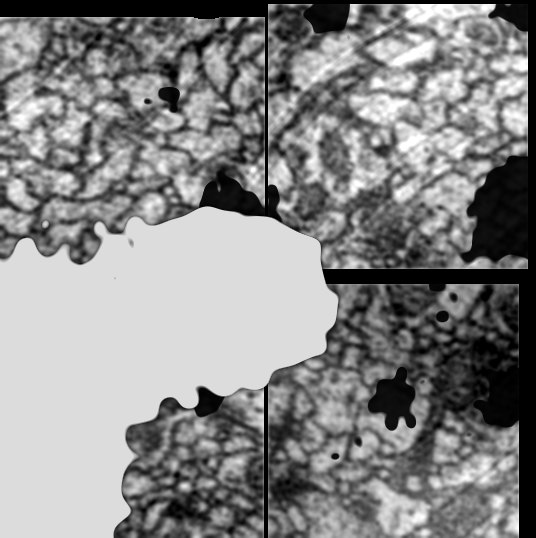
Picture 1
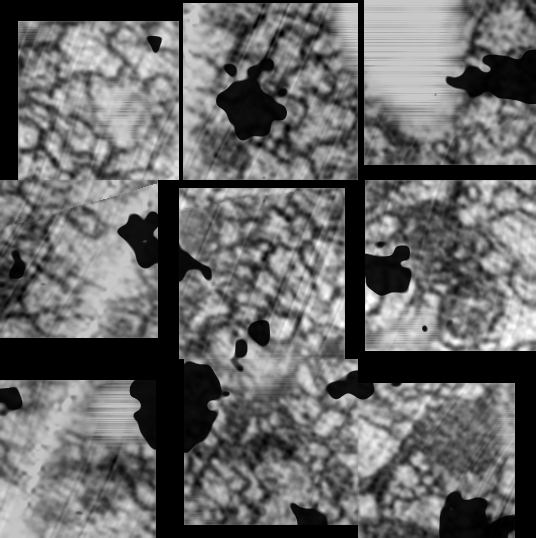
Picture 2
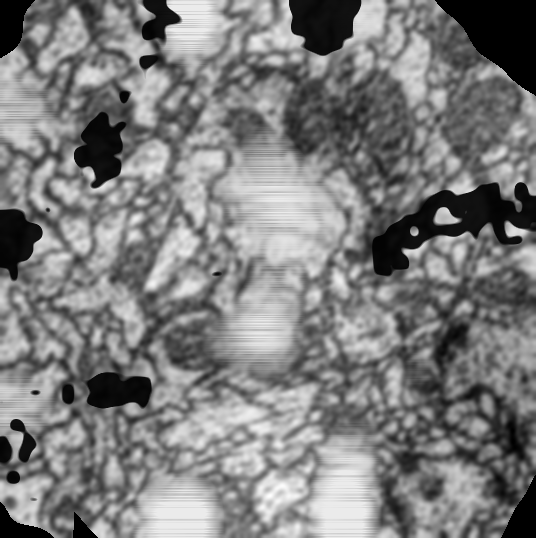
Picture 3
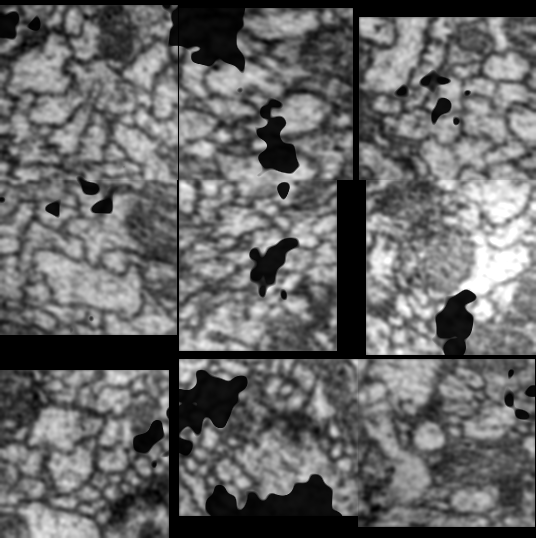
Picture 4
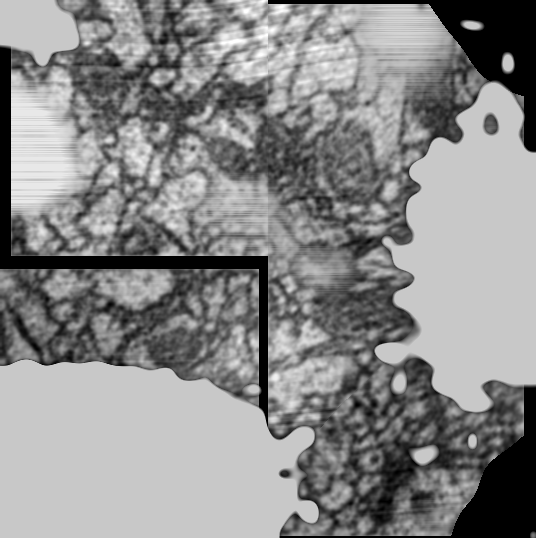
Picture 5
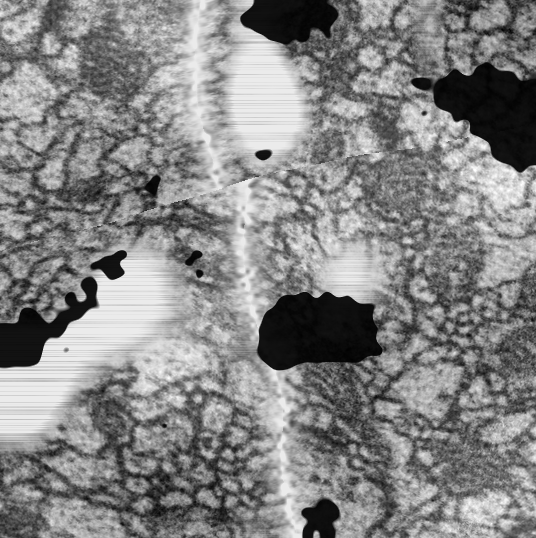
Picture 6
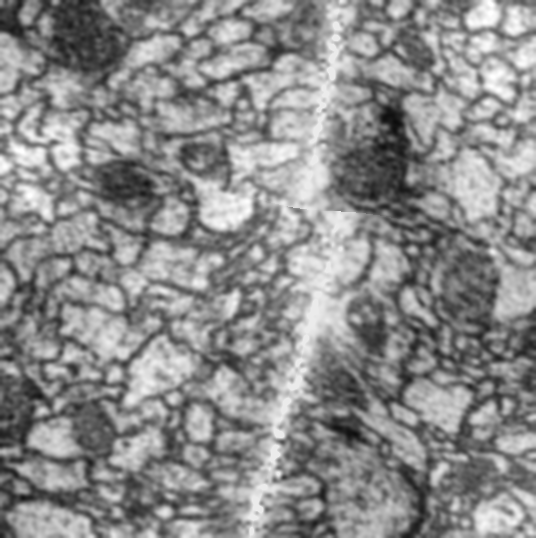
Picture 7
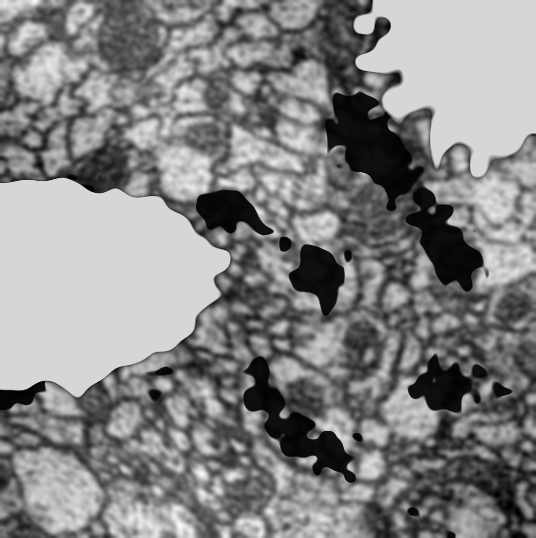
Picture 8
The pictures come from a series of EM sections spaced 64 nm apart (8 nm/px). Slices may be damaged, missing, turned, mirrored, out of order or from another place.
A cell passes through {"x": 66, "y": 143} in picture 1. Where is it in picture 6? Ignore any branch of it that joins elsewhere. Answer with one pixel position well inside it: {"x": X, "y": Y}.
{"x": 38, "y": 139}

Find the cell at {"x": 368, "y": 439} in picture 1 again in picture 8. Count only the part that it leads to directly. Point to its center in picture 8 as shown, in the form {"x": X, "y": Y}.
{"x": 372, "y": 433}

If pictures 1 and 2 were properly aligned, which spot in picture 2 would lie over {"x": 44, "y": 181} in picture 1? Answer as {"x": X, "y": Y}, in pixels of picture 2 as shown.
{"x": 80, "y": 145}

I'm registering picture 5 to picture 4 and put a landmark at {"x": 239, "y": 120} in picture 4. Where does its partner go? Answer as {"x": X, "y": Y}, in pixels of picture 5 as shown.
{"x": 124, "y": 177}

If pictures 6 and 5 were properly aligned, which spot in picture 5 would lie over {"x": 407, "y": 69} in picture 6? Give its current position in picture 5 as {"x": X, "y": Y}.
{"x": 196, "y": 49}

